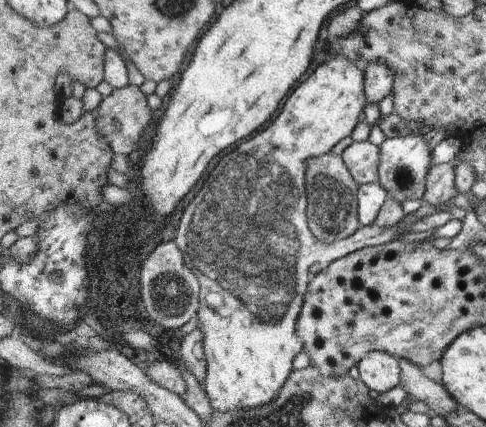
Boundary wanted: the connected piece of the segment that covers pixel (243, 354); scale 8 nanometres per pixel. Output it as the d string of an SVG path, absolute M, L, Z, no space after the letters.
M336 55L331 60L328 60L328 62L324 62L314 70L314 74L312 76L308 76L304 82L300 82L300 86L296 86L294 88L294 94L290 94L290 98L286 98L286 106L282 106L282 110L280 110L280 114L276 116L276 119L268 128L264 128L262 132L258 132L254 138L250 138L246 140L246 142L242 142L242 144L238 145L237 148L234 148L234 150L230 150L228 154L224 154L222 156L222 159L219 162L214 162L214 170L210 170L210 175L204 182L202 182L202 190L198 190L198 202L201 202L200 205L194 206L194 212L195 212L195 220L193 221L193 224L191 226L191 233L186 233L186 235L190 236L191 241L191 256L193 259L194 266L198 268L196 272L198 272L198 280L200 283L200 302L199 302L199 309L197 310L197 329L203 334L203 349L205 352L205 359L207 360L207 375L205 376L205 381L203 382L202 386L204 390L206 391L206 394L208 395L211 407L214 411L229 411L232 409L247 409L262 405L267 405L268 403L271 403L277 396L278 393L281 392L282 388L284 388L284 384L286 382L286 378L288 378L288 374L290 374L290 370L292 370L292 360L294 360L294 356L302 350L302 338L298 336L297 334L297 325L298 321L300 321L300 314L302 308L302 298L305 298L304 292L306 292L306 272L308 272L308 268L314 264L316 261L322 261L327 258L342 258L343 256L346 256L347 254L352 254L354 251L362 250L364 247L373 247L376 245L381 245L384 243L389 243L390 241L396 241L402 234L407 232L404 228L408 228L408 226L412 226L419 218L416 216L413 216L412 213L408 213L399 223L396 223L394 226L389 227L379 227L378 225L370 225L367 227L360 227L356 233L352 234L352 236L349 236L348 238L345 238L344 240L338 241L336 243L332 244L326 244L322 241L319 241L313 233L313 230L310 230L309 225L309 218L307 217L307 202L305 201L307 198L307 194L309 191L306 190L306 182L304 182L304 172L306 172L306 162L310 162L312 160L312 156L322 156L325 155L326 152L331 152L332 146L336 146L336 142L340 142L342 138L346 138L346 136L351 136L352 131L354 130L354 126L358 124L358 120L360 120L360 114L362 114L362 110L364 110L364 106L366 106L366 94L364 94L365 89L365 76L362 76L362 72L360 72L360 69L354 64L350 59L347 59L344 55Z

